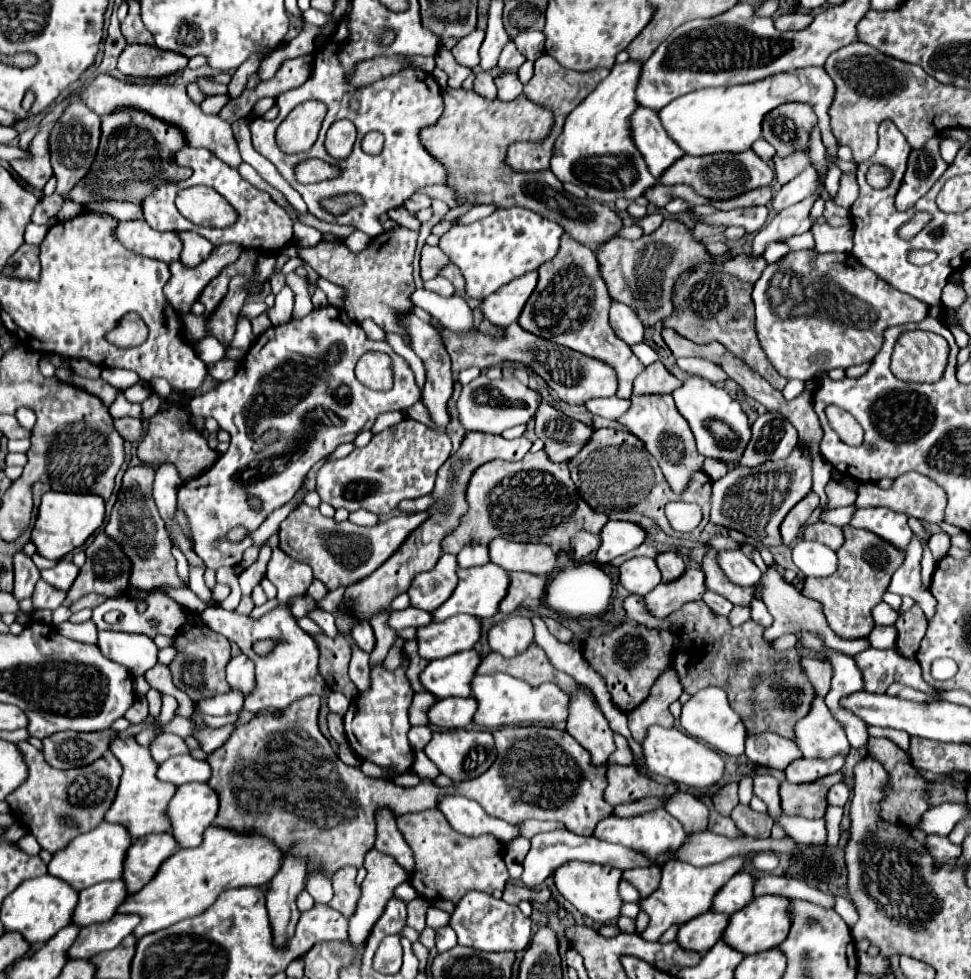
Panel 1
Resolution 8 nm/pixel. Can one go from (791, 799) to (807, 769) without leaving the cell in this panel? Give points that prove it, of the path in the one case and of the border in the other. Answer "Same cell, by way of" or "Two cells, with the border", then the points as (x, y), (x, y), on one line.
Two cells, with the border (786, 781), (798, 784), (810, 783), (842, 770)

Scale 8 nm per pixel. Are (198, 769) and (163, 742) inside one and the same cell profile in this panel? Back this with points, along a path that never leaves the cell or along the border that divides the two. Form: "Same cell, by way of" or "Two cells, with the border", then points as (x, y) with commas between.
Two cells, with the border (159, 765), (162, 764), (162, 762), (165, 762), (166, 760), (173, 758), (174, 756), (186, 755), (190, 753)

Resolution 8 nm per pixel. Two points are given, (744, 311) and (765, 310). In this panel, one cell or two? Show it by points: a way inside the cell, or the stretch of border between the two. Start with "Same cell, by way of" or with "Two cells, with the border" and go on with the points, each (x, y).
Two cells, with the border (767, 265), (762, 275), (754, 284), (751, 299), (755, 306), (755, 331), (757, 332), (762, 350), (766, 353), (772, 365)

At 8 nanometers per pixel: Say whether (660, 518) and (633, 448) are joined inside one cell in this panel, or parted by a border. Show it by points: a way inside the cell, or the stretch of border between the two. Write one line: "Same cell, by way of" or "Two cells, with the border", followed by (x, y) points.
Same cell, by way of (650, 509)

